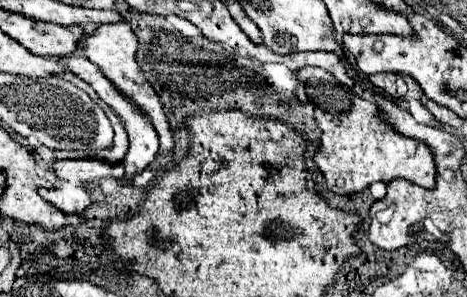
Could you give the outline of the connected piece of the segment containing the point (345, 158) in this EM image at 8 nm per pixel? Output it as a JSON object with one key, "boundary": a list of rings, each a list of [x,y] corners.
{"boundary":[[[319,67],[299,69],[297,79],[305,87],[309,103],[315,105],[315,121],[321,129],[319,149],[315,151],[313,161],[333,193],[351,195],[363,191],[375,181],[389,183],[397,177],[403,177],[425,189],[435,187],[437,171],[431,149],[425,143],[395,133],[379,119],[375,103],[349,93],[349,89],[335,81],[329,71]]]}

